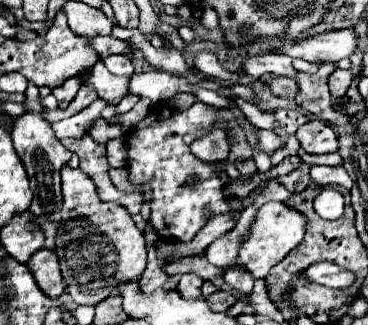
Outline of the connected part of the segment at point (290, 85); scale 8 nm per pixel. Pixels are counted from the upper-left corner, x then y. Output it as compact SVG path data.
M264 76L260 78L264 84L268 84L272 88L272 94L284 100L296 100L298 96L298 84L288 80L288 78L278 78L278 76Z

